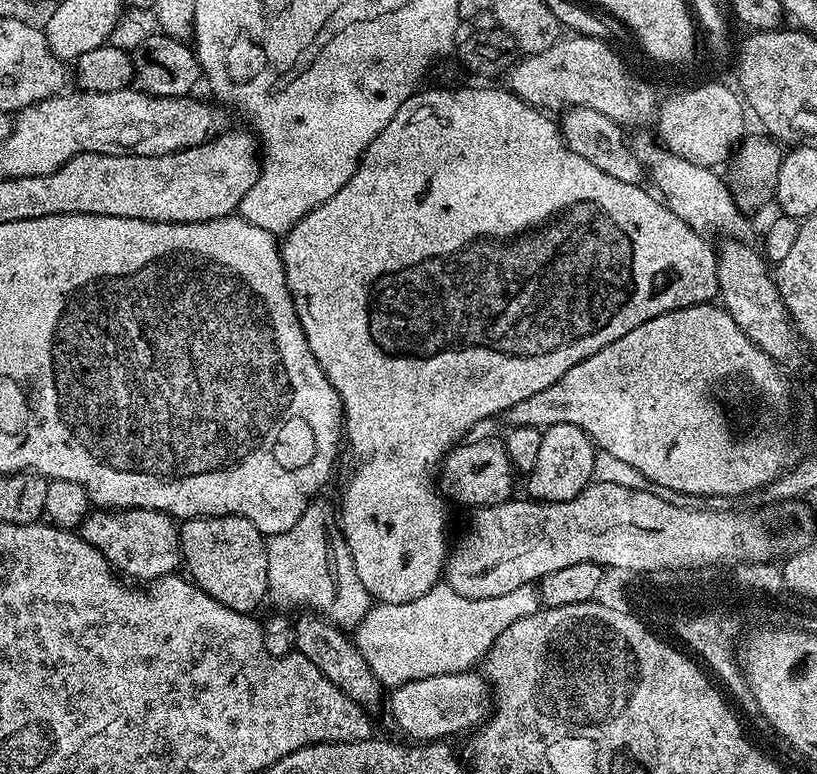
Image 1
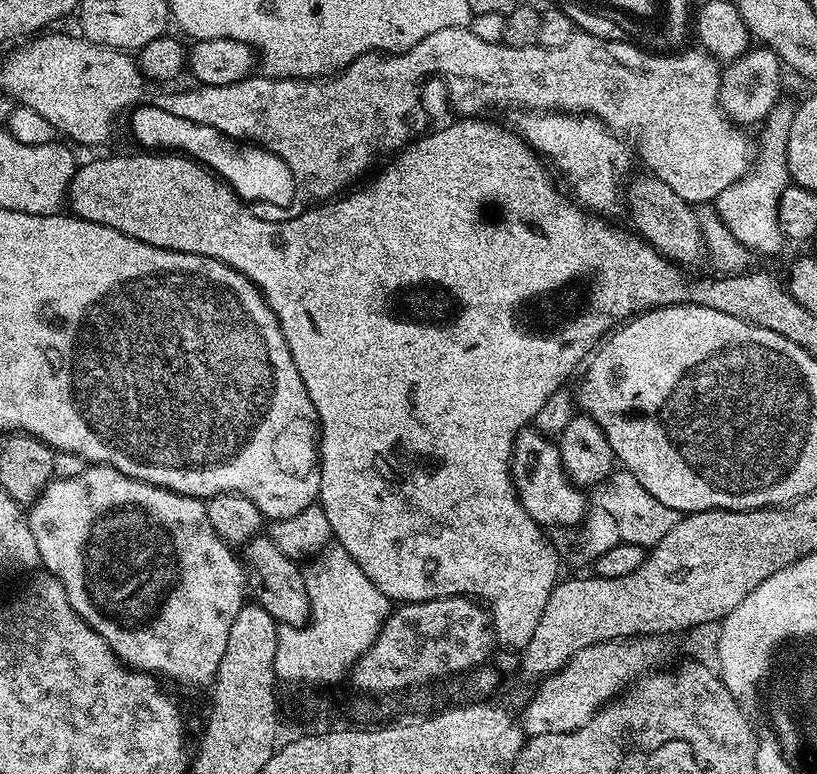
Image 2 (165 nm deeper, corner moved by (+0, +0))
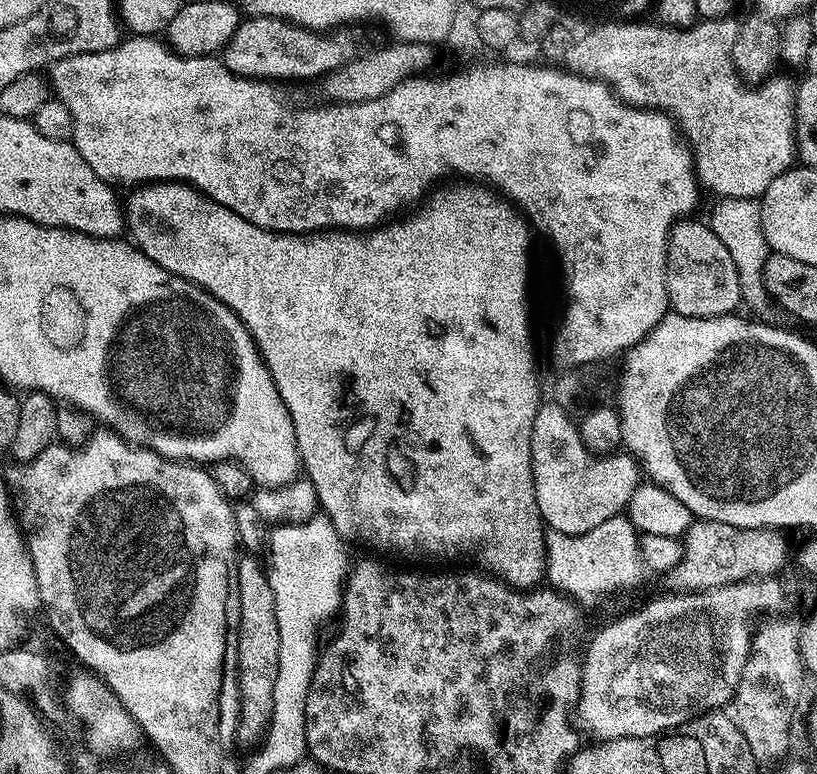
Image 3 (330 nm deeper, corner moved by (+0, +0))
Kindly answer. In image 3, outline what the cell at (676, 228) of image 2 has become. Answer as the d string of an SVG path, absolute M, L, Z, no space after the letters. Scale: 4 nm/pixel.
M686 218L672 228L672 235L668 238L666 290L669 309L679 316L709 320L715 316L731 316L741 307L738 270L735 269L734 260L730 258L722 239L707 223L699 224L696 218Z

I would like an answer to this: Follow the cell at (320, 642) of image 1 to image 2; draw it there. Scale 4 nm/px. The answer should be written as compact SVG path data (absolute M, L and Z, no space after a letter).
M257 534L243 545L242 563L246 573L246 584L254 595L255 603L261 604L276 619L277 625L302 628L312 616L310 598L306 594L306 582L301 565L291 560L266 534Z

